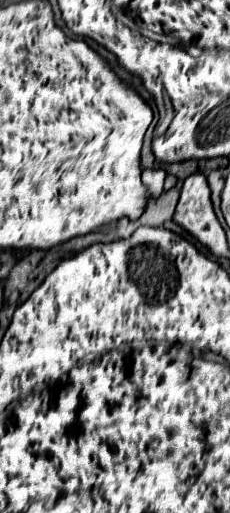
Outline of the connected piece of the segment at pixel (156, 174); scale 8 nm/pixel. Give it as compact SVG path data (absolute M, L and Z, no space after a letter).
M145 169L142 171L142 182L150 195L153 197L159 197L161 195L165 176L166 172L163 169Z

